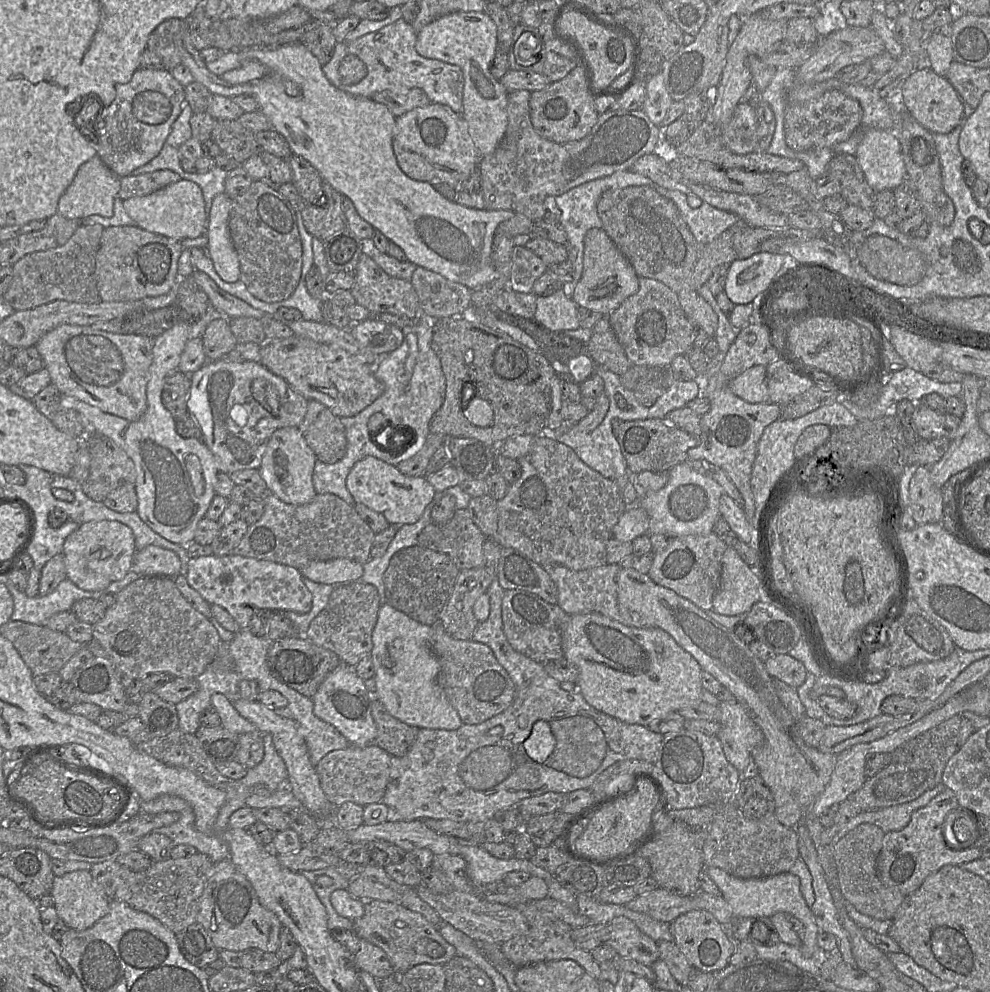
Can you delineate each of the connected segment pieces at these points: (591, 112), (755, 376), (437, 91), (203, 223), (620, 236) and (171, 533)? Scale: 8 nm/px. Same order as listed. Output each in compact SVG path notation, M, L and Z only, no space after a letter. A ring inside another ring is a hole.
M581 65L575 67L563 79L551 82L545 88L532 92L529 106L530 119L534 129L543 138L556 143L568 143L583 139L591 132L599 118L599 114L595 109L595 101L587 91L584 70Z
M755 365L729 380L730 390L752 404L770 402L766 366Z
M401 18L379 31L368 33L347 43L348 54L356 55L363 61L367 74L355 85L342 83L340 90L353 96L371 99L373 94L385 90L405 95L411 89L418 88L426 93L432 103L447 105L461 115L464 88L464 75L461 68L420 56L415 49L416 41L417 33L412 24L408 24Z
M180 179L150 195L125 200L124 209L139 228L148 232L179 241L207 235L208 218L203 192L199 185L189 180Z
M630 186L608 190L600 197L597 203L597 212L603 223L602 228L631 263L638 277L658 280L676 294L682 290L698 291L702 285L708 282L718 266L729 265L736 260L733 237L741 227L746 226L739 222L726 229L714 241L706 244L700 243L691 233L675 203L649 186Z
M179 322L154 339L152 363L149 368L149 380L146 387L147 409L137 421L106 413L100 409L81 402L73 397L62 395L63 407L76 411L85 423L85 429L93 430L114 441L133 461L136 470L135 491L138 499L137 513L139 517L157 534L170 542L188 545L194 541L195 532L200 520L206 517L206 512L216 495L215 483L220 472L216 459L202 439L183 438L176 431L176 420L162 403L162 391L165 378L176 370L180 364L181 354L188 339L195 333L190 323ZM187 456L198 457L203 468L202 487L197 486L196 472L192 472Z

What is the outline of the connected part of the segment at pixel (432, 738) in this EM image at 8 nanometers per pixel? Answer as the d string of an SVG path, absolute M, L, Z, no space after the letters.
M495 576L487 590L487 594L490 598L489 617L486 621L479 623L478 627L473 633L472 640L488 645L493 651L500 665L510 676L515 685L515 697L512 704L501 713L489 718L480 724L463 723L463 725L461 725L461 727L456 730L428 728L419 729L417 737L407 753L402 757L391 757L390 777L385 794L381 801L381 803L388 806L388 821L412 821L432 818L449 819L458 822L487 822L488 820L493 819L496 812L508 809L525 798L540 796L548 792L557 792L567 795L568 793L575 790L589 789L596 778L607 767L618 761L643 760L650 763L655 763L657 751L663 740L662 734L655 733L646 726L622 722L614 717L598 711L585 701L579 691L571 692L563 690L560 687L560 682L549 676L542 664L533 661L527 656L515 651L511 647L503 631L502 598L504 596L504 591L505 590L500 585L498 578Z

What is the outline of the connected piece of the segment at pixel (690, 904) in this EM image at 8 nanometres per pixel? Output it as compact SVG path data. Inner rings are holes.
M660 887L637 896L625 906L635 912L647 914L657 921L667 923L695 909L693 896L681 896Z

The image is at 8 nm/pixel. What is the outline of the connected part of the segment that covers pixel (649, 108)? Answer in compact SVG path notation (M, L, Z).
M661 72L646 80L646 99L643 110L650 121L658 127L663 122L673 103Z

